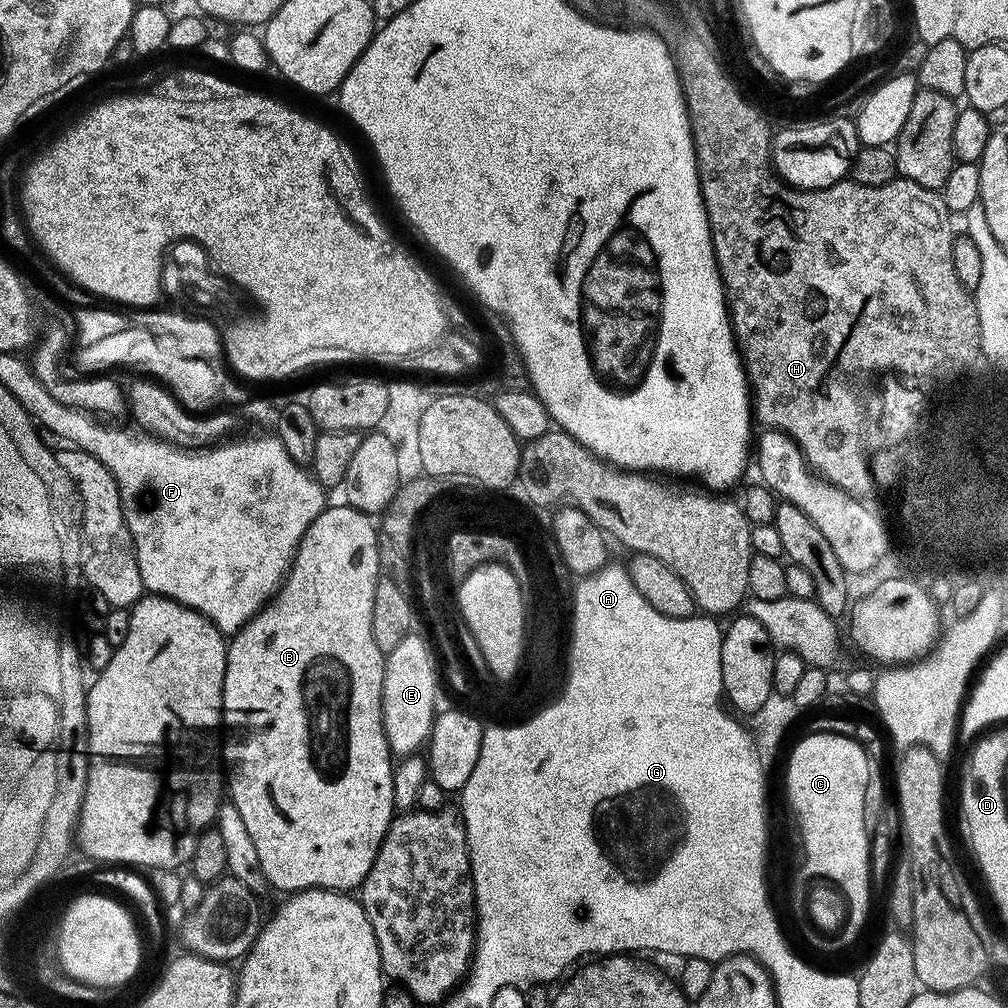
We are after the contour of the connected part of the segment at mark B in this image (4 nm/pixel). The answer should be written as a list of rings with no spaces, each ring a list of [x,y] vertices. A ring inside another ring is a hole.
[[[325,507],[324,512],[312,523],[308,533],[302,538],[292,571],[288,573],[278,595],[272,603],[253,618],[242,631],[235,633],[228,644],[228,669],[225,676],[223,723],[228,726],[228,760],[232,763],[230,776],[230,800],[236,803],[236,812],[252,839],[252,848],[260,859],[260,872],[284,894],[297,892],[343,892],[352,894],[363,889],[368,875],[376,865],[378,854],[384,845],[388,831],[397,815],[395,794],[394,755],[388,745],[384,730],[383,682],[386,653],[374,642],[374,598],[376,587],[382,578],[380,572],[380,544],[382,536],[373,517],[359,512],[357,508]],[[352,740],[352,756],[344,752]]]

